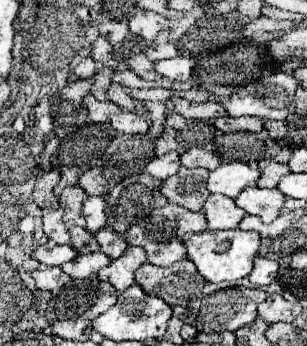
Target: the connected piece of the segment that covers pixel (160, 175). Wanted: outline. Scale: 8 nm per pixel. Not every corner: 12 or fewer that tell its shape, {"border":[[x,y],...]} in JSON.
{"border":[[171,151],[147,163],[147,173],[167,179],[179,171],[179,153]]}

